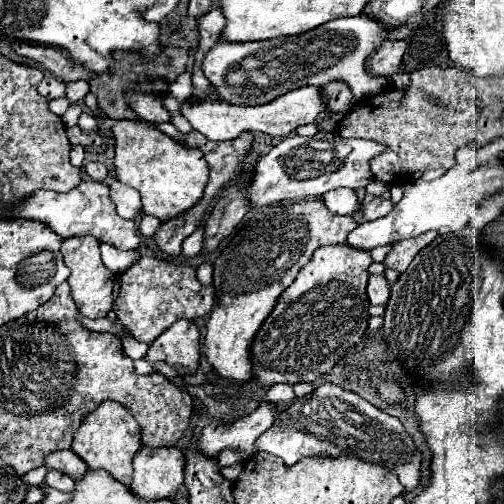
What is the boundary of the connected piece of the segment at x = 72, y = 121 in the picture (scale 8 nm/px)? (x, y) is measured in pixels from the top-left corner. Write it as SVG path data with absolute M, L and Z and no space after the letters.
M78 105L70 106L65 114L61 117L64 126L66 128L70 128L77 125L77 121L81 114L82 109Z

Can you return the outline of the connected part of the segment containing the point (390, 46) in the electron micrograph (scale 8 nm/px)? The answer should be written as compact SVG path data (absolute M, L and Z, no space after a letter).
M387 40L381 48L371 56L371 74L375 76L391 76L399 70L401 58L405 54L407 44L403 40Z

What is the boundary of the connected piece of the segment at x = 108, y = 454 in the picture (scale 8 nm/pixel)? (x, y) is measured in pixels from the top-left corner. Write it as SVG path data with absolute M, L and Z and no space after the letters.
M113 400L99 404L89 416L85 416L81 426L73 434L73 444L71 444L71 450L91 470L99 470L99 468L107 470L113 478L117 478L119 482L123 482L127 486L133 476L131 460L139 448L141 448L141 440L139 440L139 430L137 430L135 418L131 416L131 412L125 406L121 406Z

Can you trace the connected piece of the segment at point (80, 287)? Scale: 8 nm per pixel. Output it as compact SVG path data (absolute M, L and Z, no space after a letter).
M71 236L71 238L65 238L61 244L61 254L65 258L67 268L71 270L71 276L67 278L71 286L71 296L85 318L103 318L113 306L115 274L103 266L99 246L101 242L93 236Z

